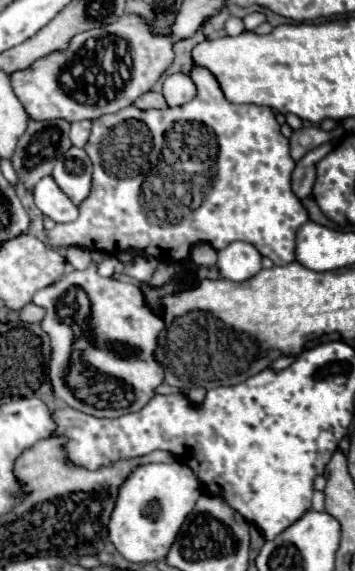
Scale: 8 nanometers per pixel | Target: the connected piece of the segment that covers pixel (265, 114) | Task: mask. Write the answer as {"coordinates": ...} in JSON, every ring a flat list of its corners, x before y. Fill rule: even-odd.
{"coordinates":[[194,64,192,78,198,78,198,96,190,100,188,104,176,106,176,108,164,108,164,110,140,110,136,106,122,108,116,114,104,114,94,120,90,140,86,144,86,152,94,164,94,174,92,174,92,192,90,196,78,206,78,218,74,222,66,224,56,224,52,230,46,230,46,242,58,250,58,248,68,248,68,246,80,246,88,250,100,250,106,254,118,254,124,250,136,250,138,254,152,256,160,262,178,262,184,260,190,254,190,248,196,242,208,242,214,250,222,250,228,244,242,240,252,244,262,256,268,256,276,266,286,266,296,260,296,232,298,228,308,222,308,212,302,206,302,202,296,198,292,192,292,170,296,162,290,156,290,146,288,138,282,136,280,124,268,106,256,106,256,104,232,104,226,100,216,76,206,68]]}

